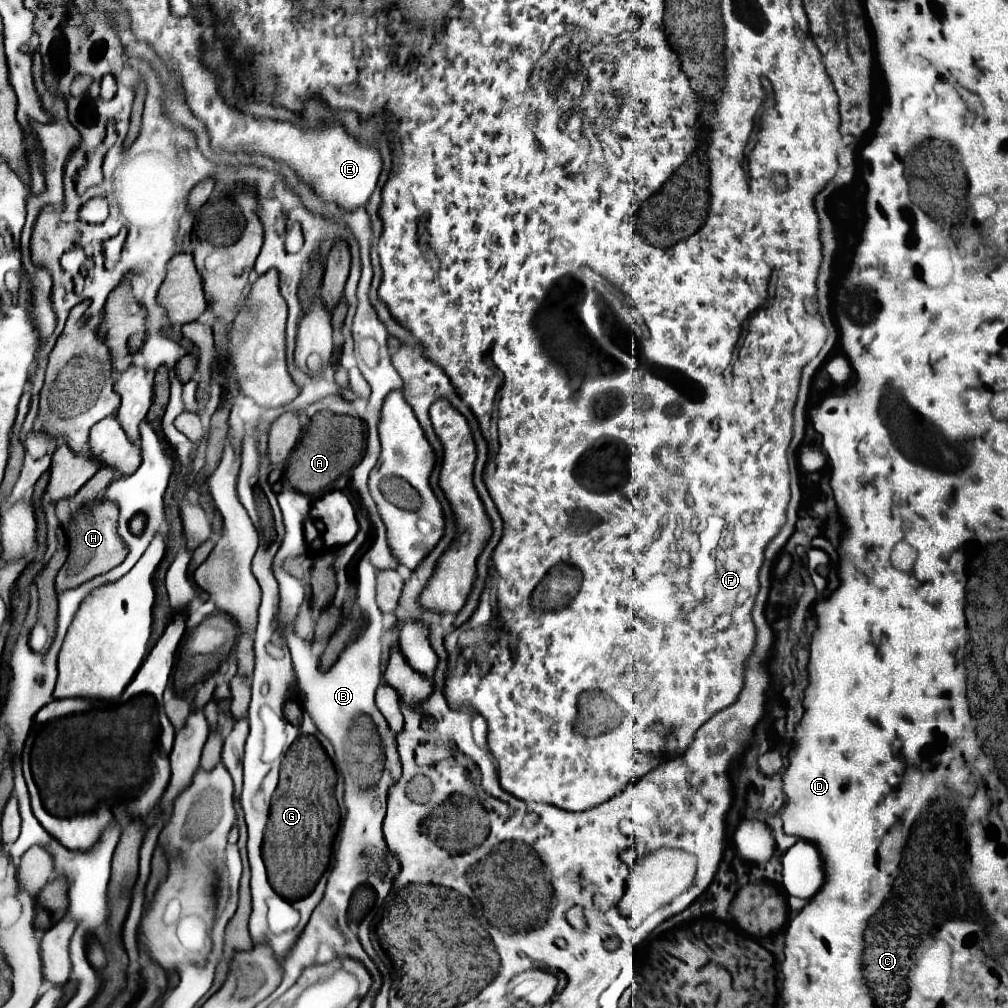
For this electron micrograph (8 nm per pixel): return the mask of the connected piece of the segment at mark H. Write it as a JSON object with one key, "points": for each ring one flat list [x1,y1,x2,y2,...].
{"points":[[99,499,73,513,73,519,69,525,69,551,71,553,55,577,57,595,67,589,79,587,81,583,89,581,91,577,101,575,107,569,115,567,119,561,123,561,123,557,127,555,127,545,123,545,123,541,119,541,119,537,115,533,115,521,117,521,115,507,111,503,103,503]]}

